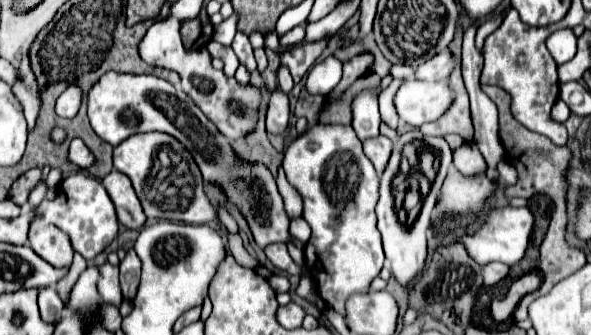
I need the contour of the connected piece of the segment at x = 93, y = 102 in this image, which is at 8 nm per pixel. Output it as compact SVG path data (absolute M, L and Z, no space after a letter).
M106 72L88 94L88 118L94 132L112 146L140 132L164 132L180 140L196 160L204 182L218 186L228 202L246 218L252 236L260 248L274 242L288 242L288 216L282 198L276 190L276 178L262 162L238 158L230 140L220 136L220 130L184 96L182 90L152 74L116 74Z

